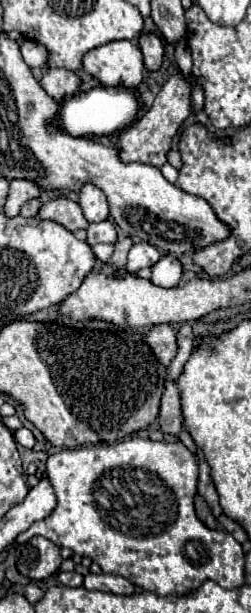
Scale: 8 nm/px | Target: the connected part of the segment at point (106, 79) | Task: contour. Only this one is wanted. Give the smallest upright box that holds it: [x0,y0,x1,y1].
[83,40,143,90]

